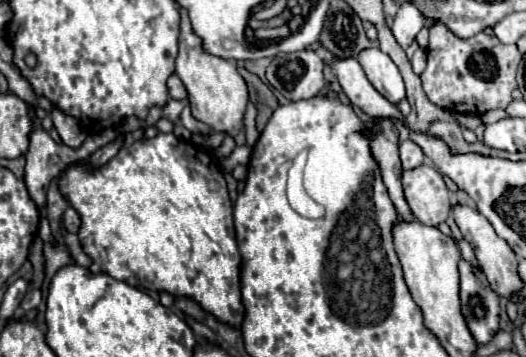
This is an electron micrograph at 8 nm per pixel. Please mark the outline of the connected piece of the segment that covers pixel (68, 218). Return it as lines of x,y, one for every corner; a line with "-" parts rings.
68,207
64,211
62,223
64,223
64,227
66,227
68,233
78,233
78,229
80,229
80,217
78,217
78,213
72,207

